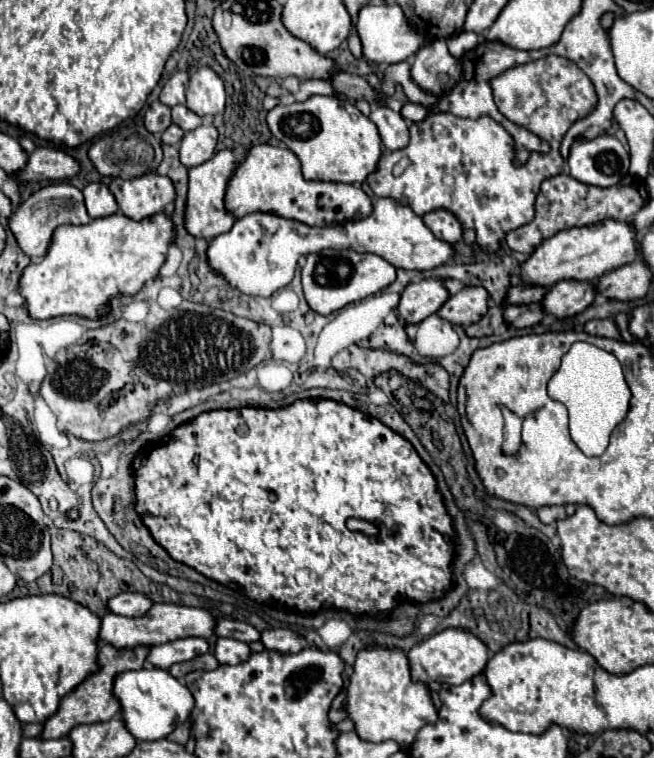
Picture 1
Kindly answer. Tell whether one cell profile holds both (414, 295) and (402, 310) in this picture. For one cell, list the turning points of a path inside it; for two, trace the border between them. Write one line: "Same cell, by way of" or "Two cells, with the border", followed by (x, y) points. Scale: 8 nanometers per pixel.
Same cell, by way of (405, 299)

